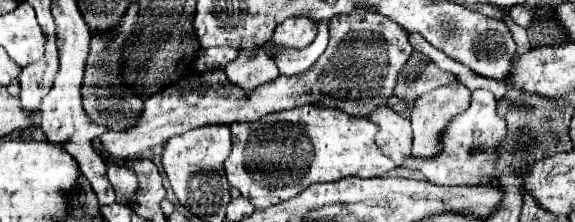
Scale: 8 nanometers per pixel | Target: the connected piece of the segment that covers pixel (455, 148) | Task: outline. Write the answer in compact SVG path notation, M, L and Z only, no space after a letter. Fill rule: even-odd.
M472 91L472 103L466 113L458 115L450 129L446 129L444 147L438 157L420 159L410 154L404 161L404 167L422 171L426 181L434 185L490 185L494 183L494 165L500 153L500 147L506 139L508 127L502 117L496 113L496 101L490 91Z

